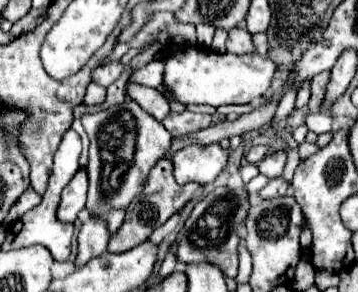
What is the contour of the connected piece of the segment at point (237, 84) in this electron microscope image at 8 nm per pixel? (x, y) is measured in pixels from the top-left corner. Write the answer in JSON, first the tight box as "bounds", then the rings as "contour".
{"bounds":[161,47,275,105],"contour":[[[171,47],[165,59],[165,77],[161,91],[171,91],[177,101],[183,105],[189,103],[207,103],[207,105],[225,105],[225,103],[253,103],[267,93],[275,75],[275,63],[269,57],[259,55],[231,55],[231,53],[213,53],[201,51],[197,47]]]}

